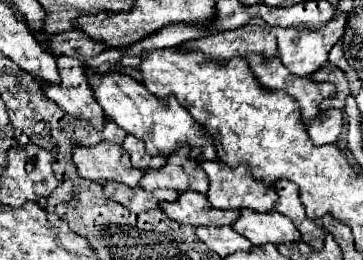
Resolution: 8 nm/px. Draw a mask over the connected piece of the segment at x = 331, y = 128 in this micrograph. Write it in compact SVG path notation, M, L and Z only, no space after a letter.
M328 109L322 115L318 115L310 125L308 125L308 135L314 145L326 145L326 143L336 143L340 133L342 133L342 111L338 109Z

